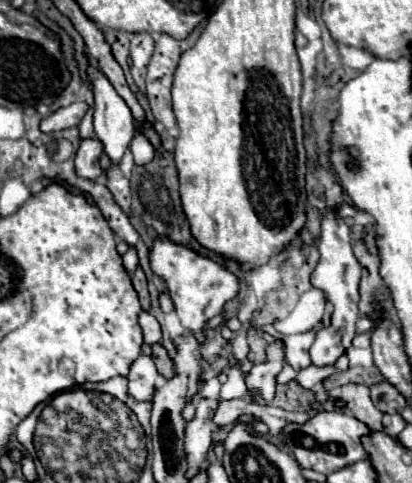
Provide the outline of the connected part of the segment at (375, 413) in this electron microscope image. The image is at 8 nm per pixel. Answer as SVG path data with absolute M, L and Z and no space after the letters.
M344 384L338 388L338 394L346 400L348 410L364 422L370 430L382 428L382 412L372 404L370 390L364 384Z

